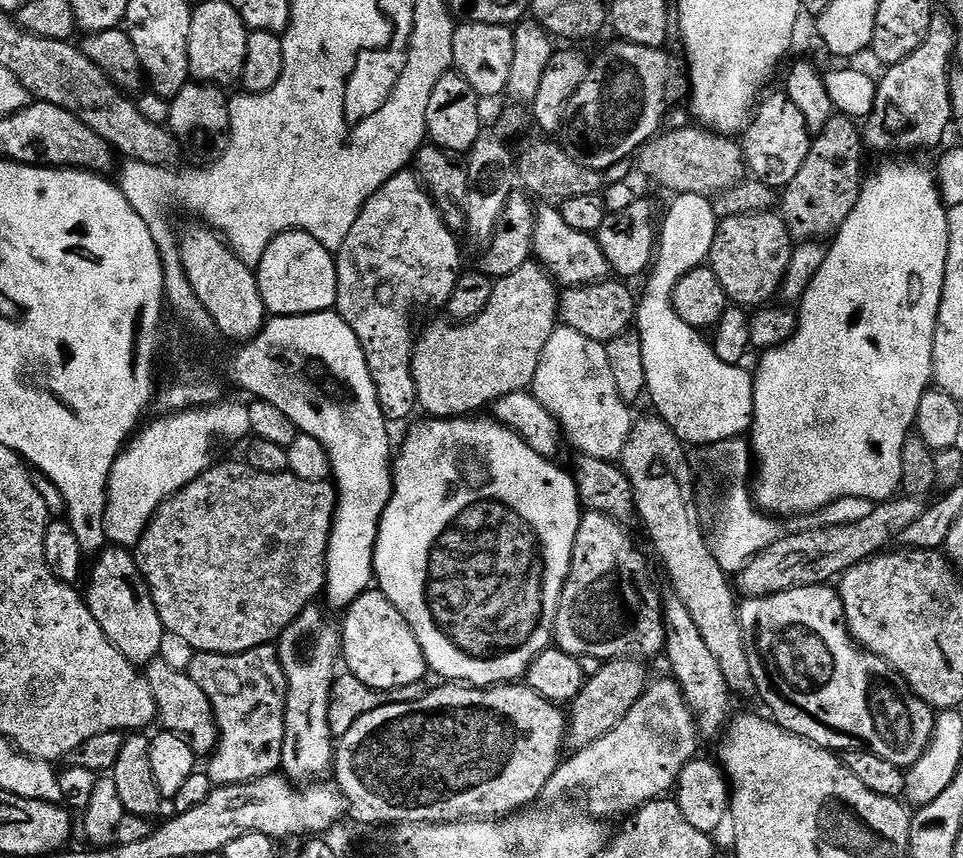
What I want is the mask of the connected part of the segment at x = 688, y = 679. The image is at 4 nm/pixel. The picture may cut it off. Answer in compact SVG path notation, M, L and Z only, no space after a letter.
M674 594L667 597L664 606L664 629L666 638L663 655L668 656L668 664L672 667L671 679L682 690L692 717L696 719L699 735L719 737L729 723L728 711L732 708L733 697L728 683L722 678L722 670L718 667L713 652L707 648L702 634L698 634L698 625L694 618L690 618L690 610L686 610L684 603Z

